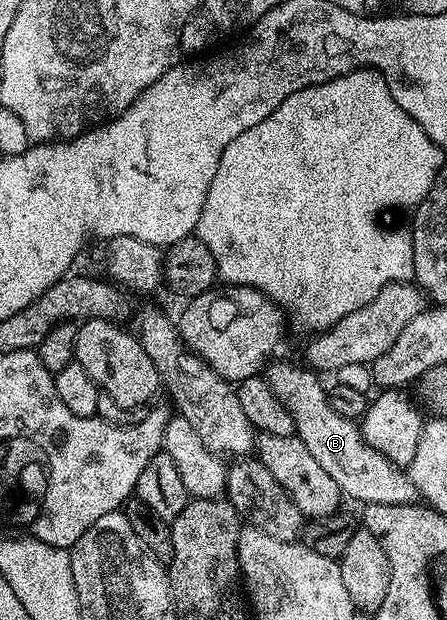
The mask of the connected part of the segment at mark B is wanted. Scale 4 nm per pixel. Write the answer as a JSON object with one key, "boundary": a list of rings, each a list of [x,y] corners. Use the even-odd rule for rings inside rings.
{"boundary":[[[275,359],[267,363],[264,369],[264,379],[284,402],[288,414],[292,414],[292,422],[297,436],[324,471],[332,477],[332,482],[342,491],[343,497],[359,500],[359,505],[368,504],[413,504],[419,499],[418,487],[414,485],[409,475],[403,469],[384,458],[380,450],[366,443],[362,437],[361,427],[355,421],[344,418],[332,410],[327,385],[322,385],[317,371],[309,367],[301,368],[298,364],[289,364],[286,360]]]}

